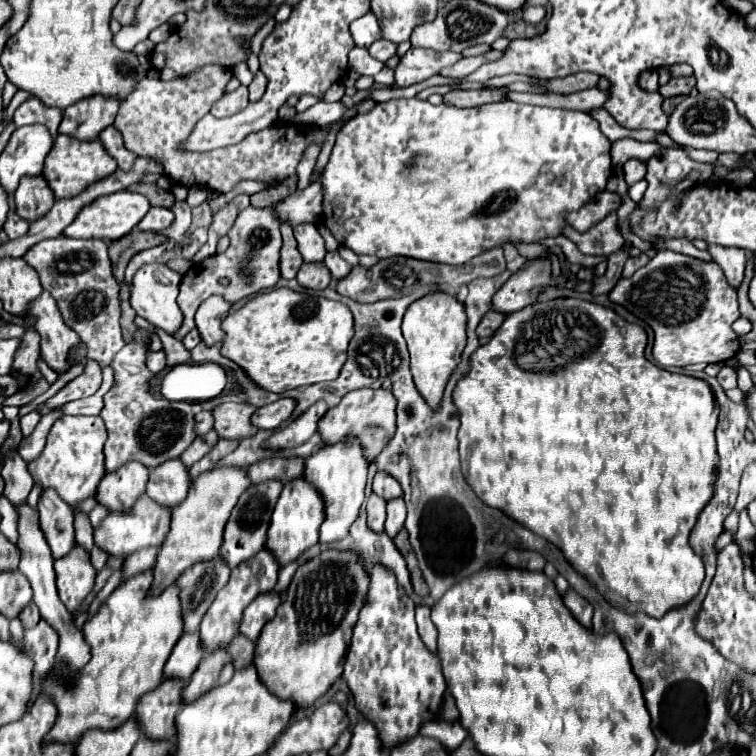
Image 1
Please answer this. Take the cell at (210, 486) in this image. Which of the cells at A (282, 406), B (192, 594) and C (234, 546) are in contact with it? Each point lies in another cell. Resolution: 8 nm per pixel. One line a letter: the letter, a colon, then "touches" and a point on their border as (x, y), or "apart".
A: apart
B: touches (195, 564)
C: touches (229, 517)

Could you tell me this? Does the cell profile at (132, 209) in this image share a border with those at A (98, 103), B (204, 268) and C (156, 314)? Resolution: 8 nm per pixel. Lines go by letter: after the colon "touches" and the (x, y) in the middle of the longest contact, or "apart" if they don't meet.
A: apart
B: apart
C: apart

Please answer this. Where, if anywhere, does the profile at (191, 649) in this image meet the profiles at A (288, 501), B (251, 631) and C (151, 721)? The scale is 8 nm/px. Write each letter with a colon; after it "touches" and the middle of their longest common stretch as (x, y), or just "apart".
A: apart
B: apart
C: touches (176, 677)

